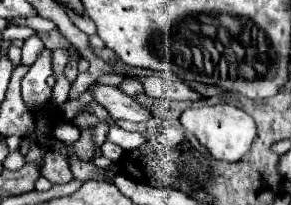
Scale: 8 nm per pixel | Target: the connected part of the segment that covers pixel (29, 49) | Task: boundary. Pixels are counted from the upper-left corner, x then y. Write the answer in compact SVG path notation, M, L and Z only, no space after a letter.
M37 34L29 36L29 38L23 42L23 48L21 48L21 50L23 50L21 64L31 64L31 62L37 60L37 46L45 46L43 40L41 40Z

